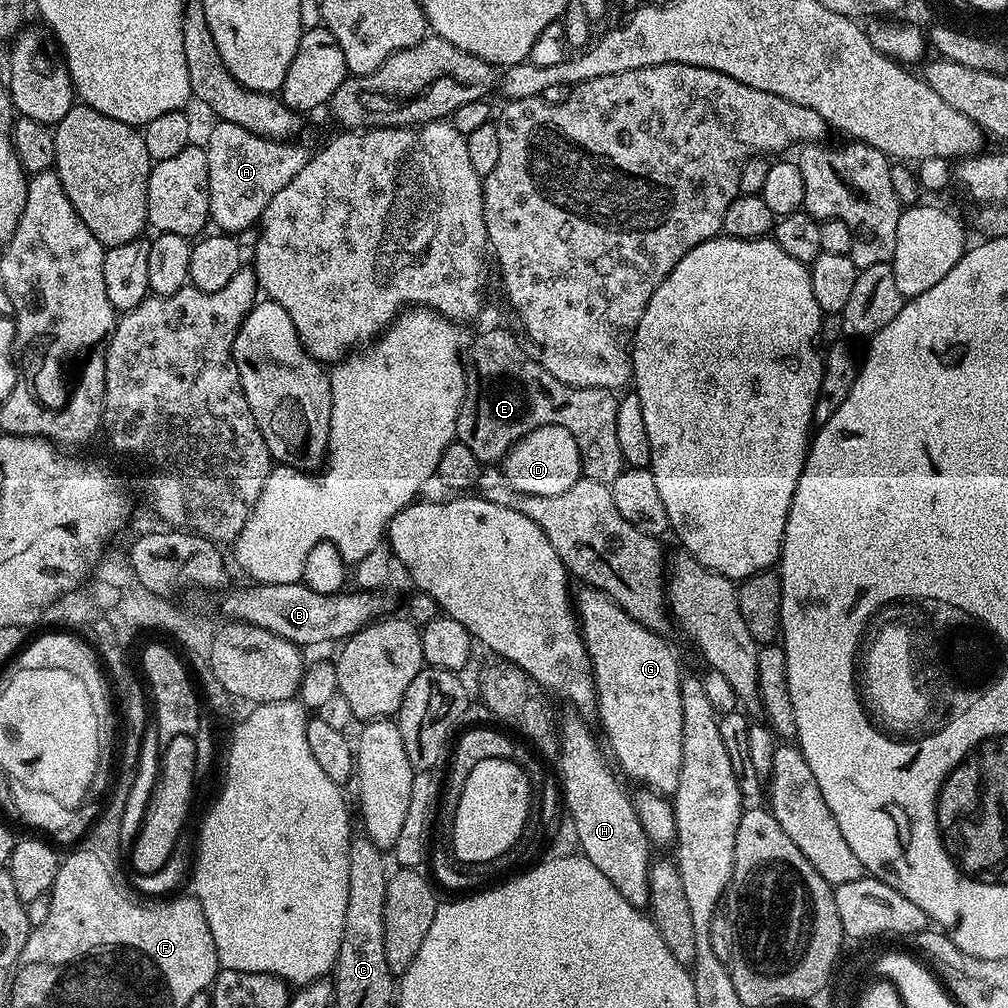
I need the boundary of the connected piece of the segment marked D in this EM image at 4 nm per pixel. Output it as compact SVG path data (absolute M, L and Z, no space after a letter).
M542 426L525 433L512 445L502 461L502 467L503 479L512 491L536 497L562 494L581 479L583 473L574 436L562 426Z

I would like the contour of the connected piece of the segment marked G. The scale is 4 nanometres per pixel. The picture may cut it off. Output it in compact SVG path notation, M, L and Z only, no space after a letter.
M581 587L574 596L574 611L578 617L580 625L580 637L584 639L584 645L588 651L588 657L592 663L592 680L596 683L596 703L594 712L600 715L600 724L604 727L604 736L608 739L608 744L612 747L610 756L613 761L620 763L619 771L629 776L632 780L644 784L645 789L651 790L665 798L671 797L678 790L678 778L682 774L682 671L680 672L680 664L676 661L676 656L672 653L670 645L664 641L665 637L659 632L651 632L646 626L639 624L634 618L630 618L630 614L626 614L626 610L622 610L622 606L618 606L608 597L602 590Z

